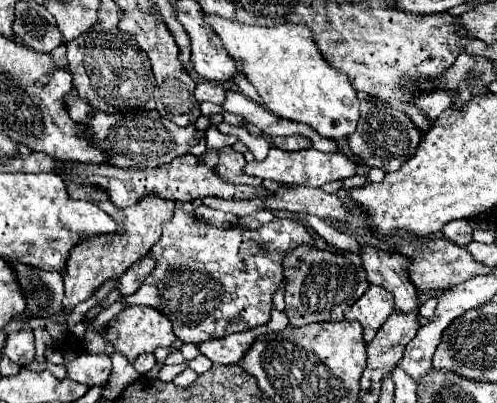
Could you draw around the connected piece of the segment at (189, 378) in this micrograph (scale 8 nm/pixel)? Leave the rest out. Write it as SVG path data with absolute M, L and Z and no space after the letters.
M188 368L180 373L180 375L176 376L173 380L173 383L181 387L188 387L195 382L197 377L197 373Z

